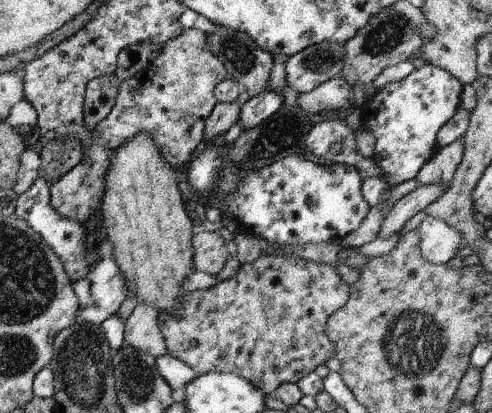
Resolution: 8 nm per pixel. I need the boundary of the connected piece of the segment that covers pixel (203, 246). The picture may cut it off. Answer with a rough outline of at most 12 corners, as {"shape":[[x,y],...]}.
{"shape":[[216,231],[195,236],[195,265],[217,275],[228,260]]}

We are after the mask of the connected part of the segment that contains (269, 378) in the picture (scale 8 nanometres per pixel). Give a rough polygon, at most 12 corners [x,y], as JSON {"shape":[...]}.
{"shape":[[261,255],[158,324],[265,394],[337,353],[337,266]]}

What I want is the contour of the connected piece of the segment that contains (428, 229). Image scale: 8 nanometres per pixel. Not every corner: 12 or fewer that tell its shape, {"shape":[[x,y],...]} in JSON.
{"shape":[[427,216],[416,228],[421,255],[446,265],[464,246],[461,234]]}

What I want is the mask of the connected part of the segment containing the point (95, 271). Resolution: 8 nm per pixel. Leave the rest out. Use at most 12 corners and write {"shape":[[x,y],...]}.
{"shape":[[112,255],[73,283],[78,323],[101,325],[128,294]]}

